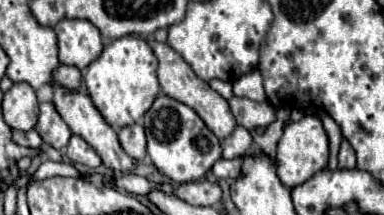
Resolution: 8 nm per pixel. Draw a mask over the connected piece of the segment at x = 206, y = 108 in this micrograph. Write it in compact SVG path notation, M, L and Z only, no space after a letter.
M147 39L149 47L155 51L157 59L159 59L159 69L157 69L157 75L159 75L159 85L161 85L161 91L165 95L169 95L171 99L179 101L179 103L185 103L187 107L191 107L203 121L205 125L219 137L219 139L225 139L233 129L235 129L235 119L229 111L229 103L217 93L213 91L205 81L201 81L195 71L185 63L185 59L173 51L167 43L159 43L155 39Z

